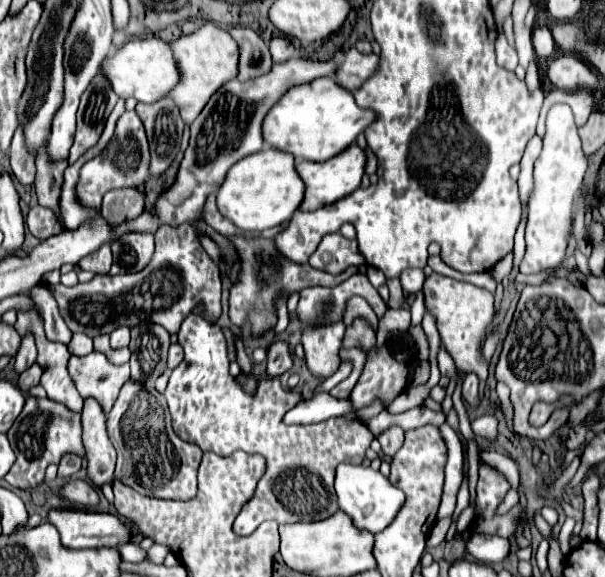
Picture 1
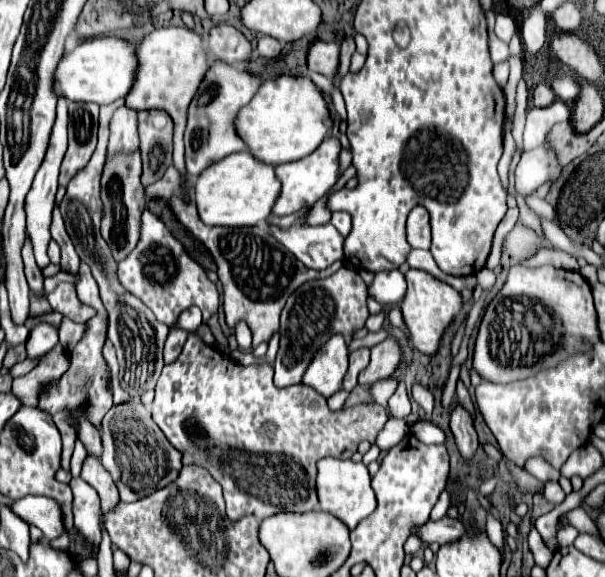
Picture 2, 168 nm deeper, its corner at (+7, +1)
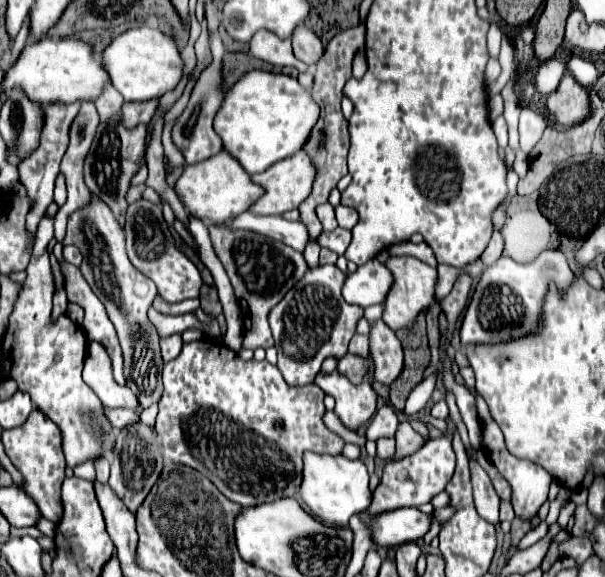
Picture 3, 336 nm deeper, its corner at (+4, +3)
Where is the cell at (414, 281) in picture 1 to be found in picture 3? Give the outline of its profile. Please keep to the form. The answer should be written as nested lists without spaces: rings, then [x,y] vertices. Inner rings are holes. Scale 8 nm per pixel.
[[[369,260],[357,268],[357,272],[349,274],[343,288],[343,298],[349,304],[357,306],[373,306],[381,304],[393,286],[393,274],[379,260]]]

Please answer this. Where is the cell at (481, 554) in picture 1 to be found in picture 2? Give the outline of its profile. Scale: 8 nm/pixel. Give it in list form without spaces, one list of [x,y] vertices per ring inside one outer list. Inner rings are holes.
[[[448,516],[440,518],[440,520],[430,520],[430,522],[426,522],[426,526],[414,528],[414,534],[424,544],[430,544],[430,542],[448,544],[448,542],[454,542],[454,538],[458,540],[464,532],[466,532],[464,524],[460,520],[454,520],[454,518],[448,518]]]

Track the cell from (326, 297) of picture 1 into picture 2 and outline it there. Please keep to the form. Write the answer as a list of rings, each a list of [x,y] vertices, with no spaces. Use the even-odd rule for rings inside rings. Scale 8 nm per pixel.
[[[340,268],[334,276],[302,284],[290,298],[280,316],[280,348],[276,354],[276,386],[290,386],[302,382],[306,366],[314,354],[328,342],[330,336],[342,334],[346,338],[346,322],[366,322],[366,284],[356,270]]]

